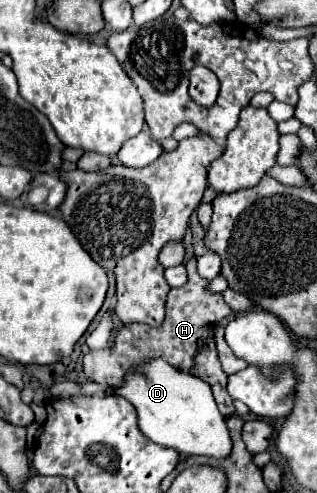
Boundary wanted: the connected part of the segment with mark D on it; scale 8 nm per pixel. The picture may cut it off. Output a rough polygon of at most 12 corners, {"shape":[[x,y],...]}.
{"shape":[[150,358],[112,392],[152,442],[230,454],[204,380]]}

